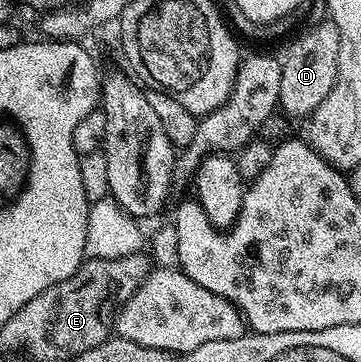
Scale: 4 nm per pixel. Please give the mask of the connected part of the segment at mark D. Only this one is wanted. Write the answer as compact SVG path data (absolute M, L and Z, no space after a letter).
M330 18L307 29L290 43L286 56L281 56L280 97L278 105L281 114L309 117L318 108L320 101L328 97L328 92L336 81L336 60L340 53L340 32Z

